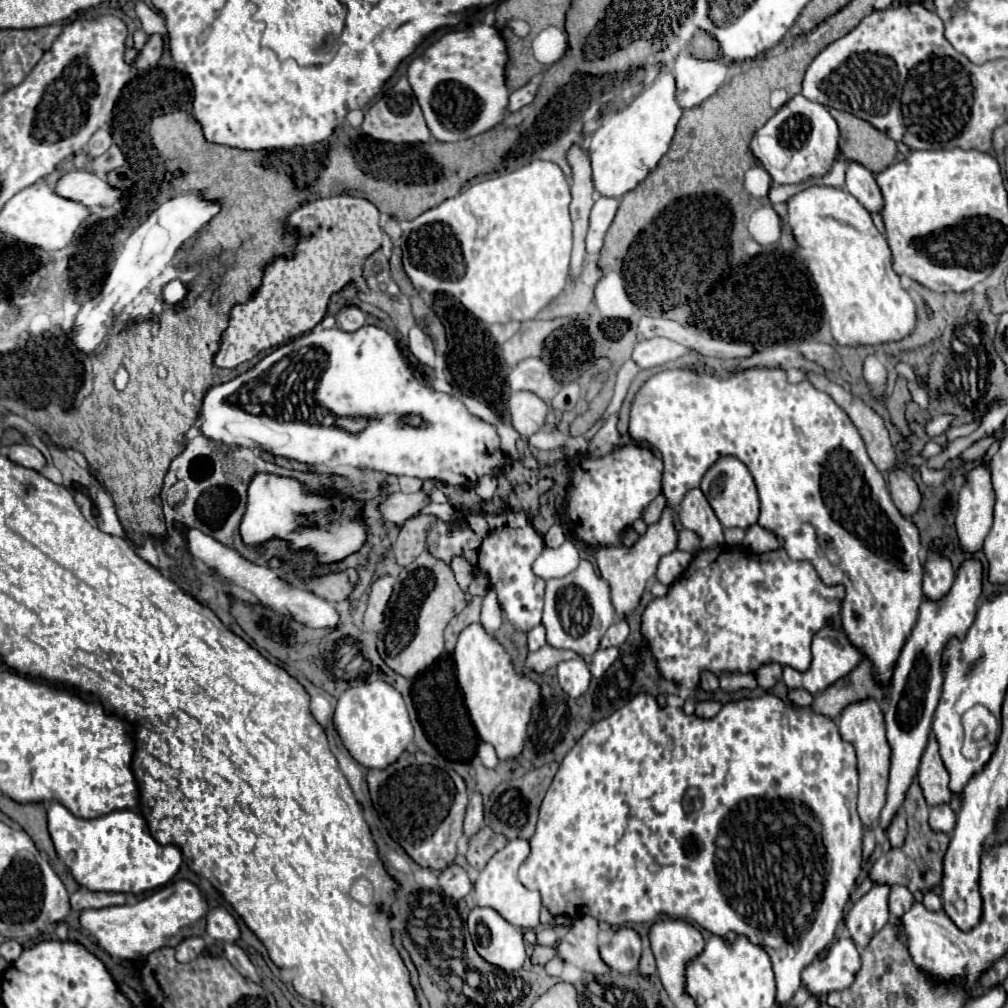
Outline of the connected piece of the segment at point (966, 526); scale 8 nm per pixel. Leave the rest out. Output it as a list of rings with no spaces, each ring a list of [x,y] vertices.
[[[976,467],[968,471],[966,483],[956,503],[956,533],[960,551],[974,555],[982,549],[984,539],[992,527],[994,495],[990,485],[988,467]]]

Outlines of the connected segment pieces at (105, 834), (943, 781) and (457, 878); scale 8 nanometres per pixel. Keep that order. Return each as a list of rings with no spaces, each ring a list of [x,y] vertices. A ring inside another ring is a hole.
[[[62,803],[48,805],[48,831],[56,853],[68,867],[70,875],[80,887],[88,891],[116,891],[116,893],[144,893],[166,885],[182,863],[178,847],[160,845],[148,831],[146,819],[132,811],[112,811],[96,819],[80,819],[72,815]]]
[[[932,735],[928,737],[928,745],[920,761],[918,783],[930,807],[952,801],[952,793],[948,789],[948,771],[938,755],[938,743],[936,739],[932,739]]]
[[[460,865],[446,867],[440,873],[440,885],[442,885],[444,893],[450,895],[452,899],[464,899],[474,889],[474,883],[468,877],[468,871],[462,869]]]

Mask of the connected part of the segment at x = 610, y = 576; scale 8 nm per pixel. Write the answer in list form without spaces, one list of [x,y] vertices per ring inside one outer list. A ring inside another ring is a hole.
[[[666,507],[660,523],[648,525],[648,531],[632,547],[604,547],[594,553],[600,577],[610,587],[610,599],[620,621],[626,621],[626,617],[630,617],[638,609],[648,581],[656,575],[660,557],[676,549],[676,529],[672,521],[674,521],[674,511]]]

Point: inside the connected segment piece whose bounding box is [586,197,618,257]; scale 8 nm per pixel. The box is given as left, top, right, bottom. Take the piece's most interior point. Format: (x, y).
(603, 212)

